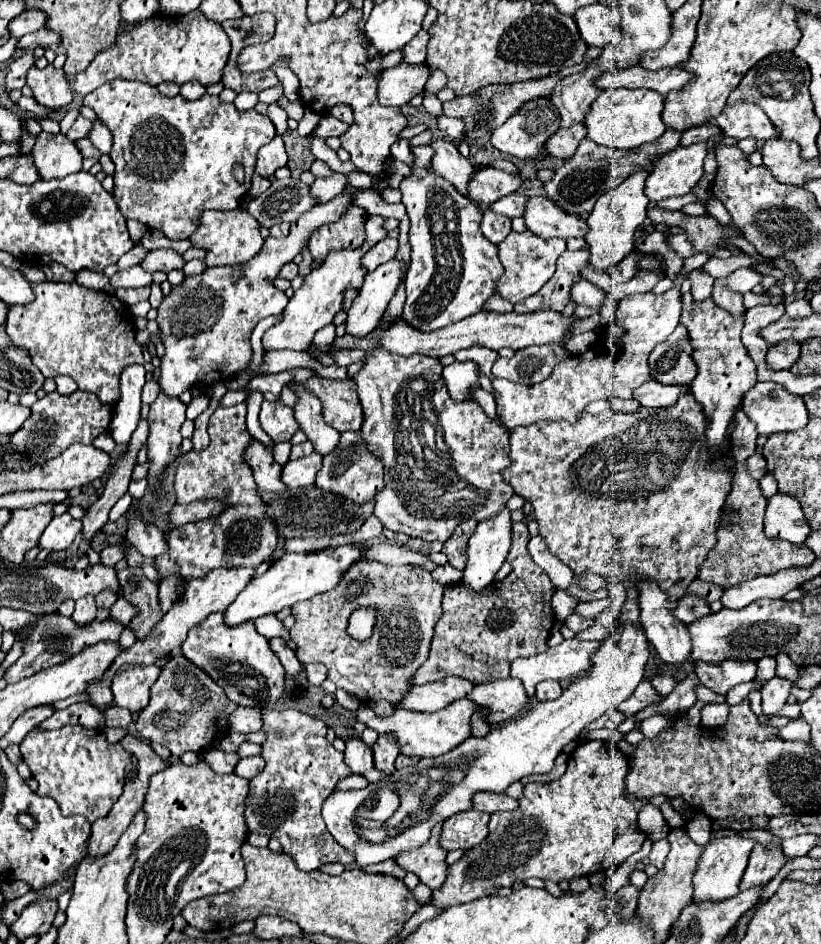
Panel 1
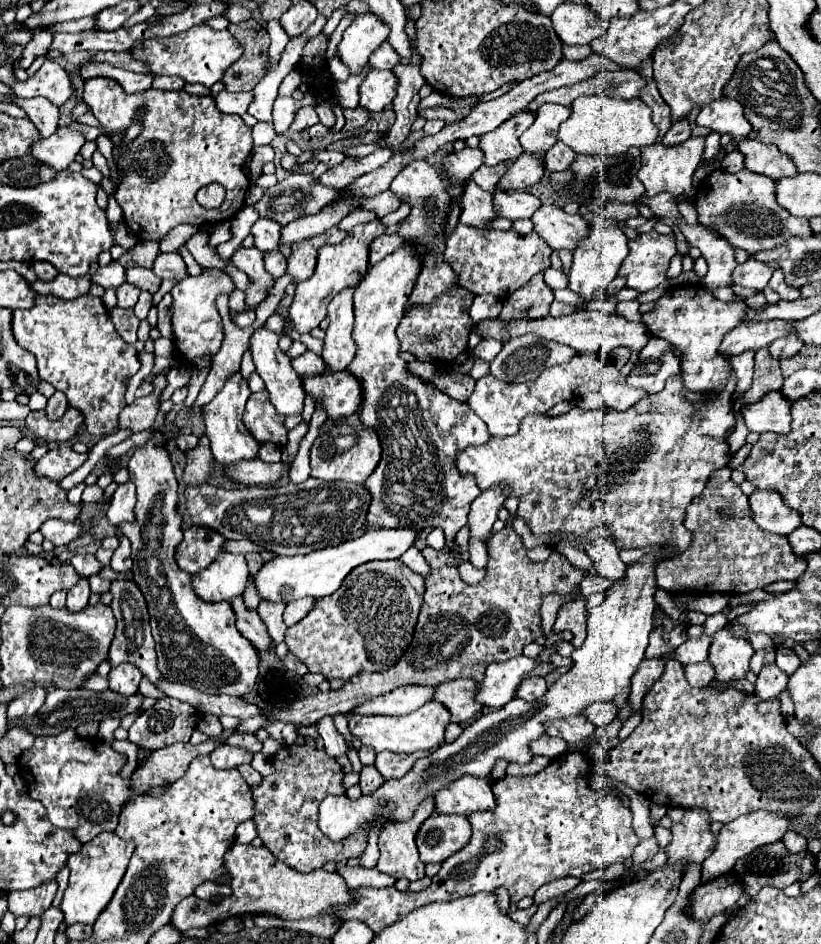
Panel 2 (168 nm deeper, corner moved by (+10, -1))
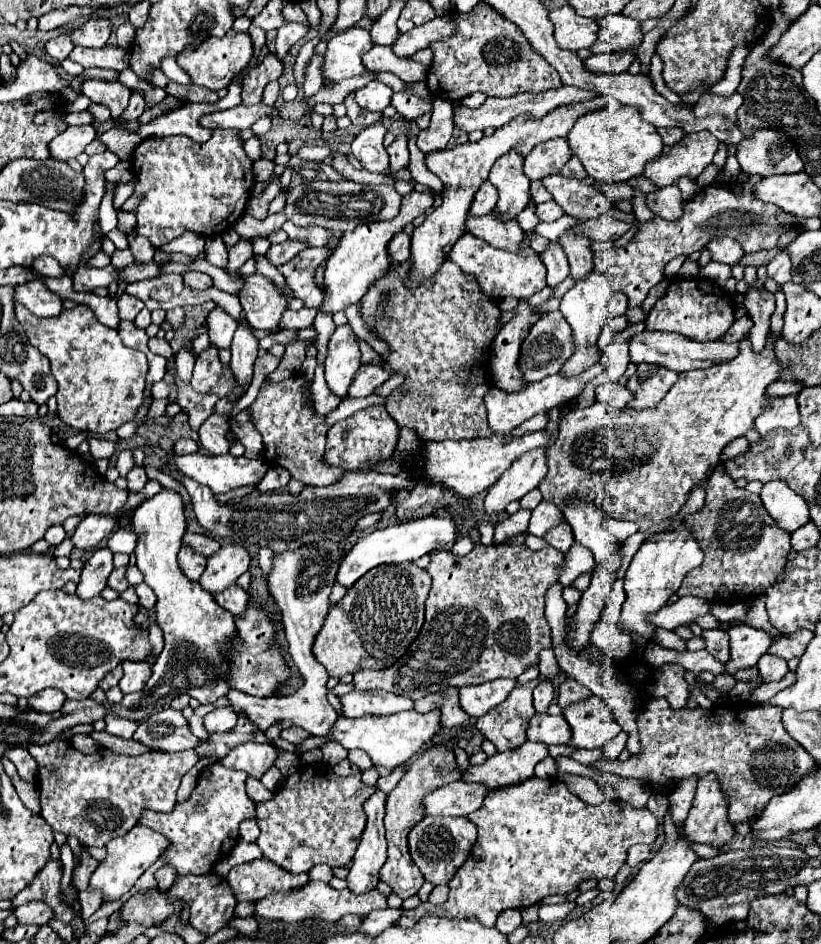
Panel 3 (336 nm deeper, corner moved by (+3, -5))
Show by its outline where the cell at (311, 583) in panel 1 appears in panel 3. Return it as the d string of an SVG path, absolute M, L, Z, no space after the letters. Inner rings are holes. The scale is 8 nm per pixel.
M427 516L427 518L417 518L417 520L407 520L383 530L375 530L363 540L359 540L351 552L347 552L341 560L341 568L337 574L337 582L343 586L353 586L365 572L369 572L375 566L381 564L391 564L391 562L413 562L421 558L423 554L441 550L443 546L455 542L459 534L457 524L451 518L445 516Z

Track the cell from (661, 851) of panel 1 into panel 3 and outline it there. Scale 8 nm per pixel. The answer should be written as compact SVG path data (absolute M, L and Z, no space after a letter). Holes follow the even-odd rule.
M635 844L635 846L631 846L631 850L629 850L629 854L627 854L627 864L629 864L631 868L643 864L643 862L649 858L649 852L651 852L651 850L649 850L647 844Z

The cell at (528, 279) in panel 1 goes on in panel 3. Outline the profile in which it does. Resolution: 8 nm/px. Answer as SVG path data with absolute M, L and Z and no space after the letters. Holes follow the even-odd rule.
M465 232L463 238L459 238L459 242L455 242L449 258L465 274L475 276L477 282L483 286L483 292L487 296L491 296L495 300L501 300L501 298L507 298L507 296L513 296L513 298L521 300L521 298L537 294L539 290L543 290L547 286L547 282L545 282L545 266L541 262L541 256L529 248L527 236L529 234L525 234L521 254L513 254L513 252L507 252L507 250L495 248L495 246L483 242L481 238L475 238L473 234Z

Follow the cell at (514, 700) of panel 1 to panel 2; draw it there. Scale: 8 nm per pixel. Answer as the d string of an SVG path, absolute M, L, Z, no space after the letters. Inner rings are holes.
M464 678L448 680L436 686L434 700L442 702L450 710L452 722L464 724L476 718L476 714L484 708L480 706L480 702L476 702L476 686L480 686L480 682L472 682Z

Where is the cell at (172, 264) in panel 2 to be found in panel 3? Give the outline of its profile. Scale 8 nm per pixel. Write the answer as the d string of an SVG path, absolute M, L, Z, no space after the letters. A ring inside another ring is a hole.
M187 272L183 274L183 278L185 278L185 284L193 290L207 290L211 286L211 278L201 272Z

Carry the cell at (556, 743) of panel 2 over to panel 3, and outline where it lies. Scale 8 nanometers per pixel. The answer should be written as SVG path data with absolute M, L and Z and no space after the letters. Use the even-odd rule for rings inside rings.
M525 742L515 750L507 750L495 756L489 756L479 766L469 766L463 770L463 782L479 782L487 790L497 790L513 784L521 784L533 776L537 762L547 758L547 746L539 742Z

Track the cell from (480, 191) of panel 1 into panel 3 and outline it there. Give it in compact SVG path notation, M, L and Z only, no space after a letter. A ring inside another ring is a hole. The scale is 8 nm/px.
M555 138L535 146L525 158L525 174L529 180L541 180L549 174L559 174L573 156L567 138Z

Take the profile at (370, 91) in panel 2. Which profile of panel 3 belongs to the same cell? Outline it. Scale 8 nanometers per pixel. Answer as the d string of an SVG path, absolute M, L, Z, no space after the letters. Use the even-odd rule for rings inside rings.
M373 80L355 92L355 102L369 112L383 112L383 108L391 104L391 94L393 90L389 86Z

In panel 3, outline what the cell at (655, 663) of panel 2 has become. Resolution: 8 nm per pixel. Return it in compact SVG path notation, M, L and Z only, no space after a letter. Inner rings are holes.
M627 732L617 734L617 736L603 748L605 760L617 760L617 756L621 754L621 750L625 748L625 742L627 742Z

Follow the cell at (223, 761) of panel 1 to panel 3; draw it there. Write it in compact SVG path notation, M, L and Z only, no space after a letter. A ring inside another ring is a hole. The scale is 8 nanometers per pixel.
M245 742L229 750L227 756L223 756L219 762L227 768L245 770L253 778L261 778L277 760L277 750L271 744L257 744L257 742Z

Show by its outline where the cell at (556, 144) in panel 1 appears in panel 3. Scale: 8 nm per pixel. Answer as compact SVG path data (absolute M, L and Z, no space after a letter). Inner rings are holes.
M571 158L571 160L563 166L561 174L567 176L567 178L577 178L577 180L585 180L585 178L587 178L587 172L583 170L583 164L579 162L579 158Z

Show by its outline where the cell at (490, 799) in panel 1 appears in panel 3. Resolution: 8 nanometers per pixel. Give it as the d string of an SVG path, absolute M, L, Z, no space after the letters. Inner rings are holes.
M461 780L445 784L423 798L427 816L469 816L479 810L487 790L479 784L465 784Z

